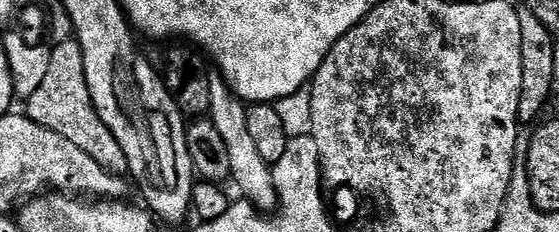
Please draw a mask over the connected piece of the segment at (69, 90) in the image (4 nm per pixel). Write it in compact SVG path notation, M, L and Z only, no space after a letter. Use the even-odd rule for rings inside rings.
M66 37L63 43L53 44L48 61L48 73L40 89L25 100L24 111L36 125L44 125L44 129L52 129L52 133L60 133L60 137L68 137L72 145L77 145L96 161L110 175L125 176L128 172L128 157L124 157L124 149L120 149L120 141L112 137L112 129L100 121L100 113L96 113L96 105L90 96L88 81L84 73L84 53L80 49L77 38Z

